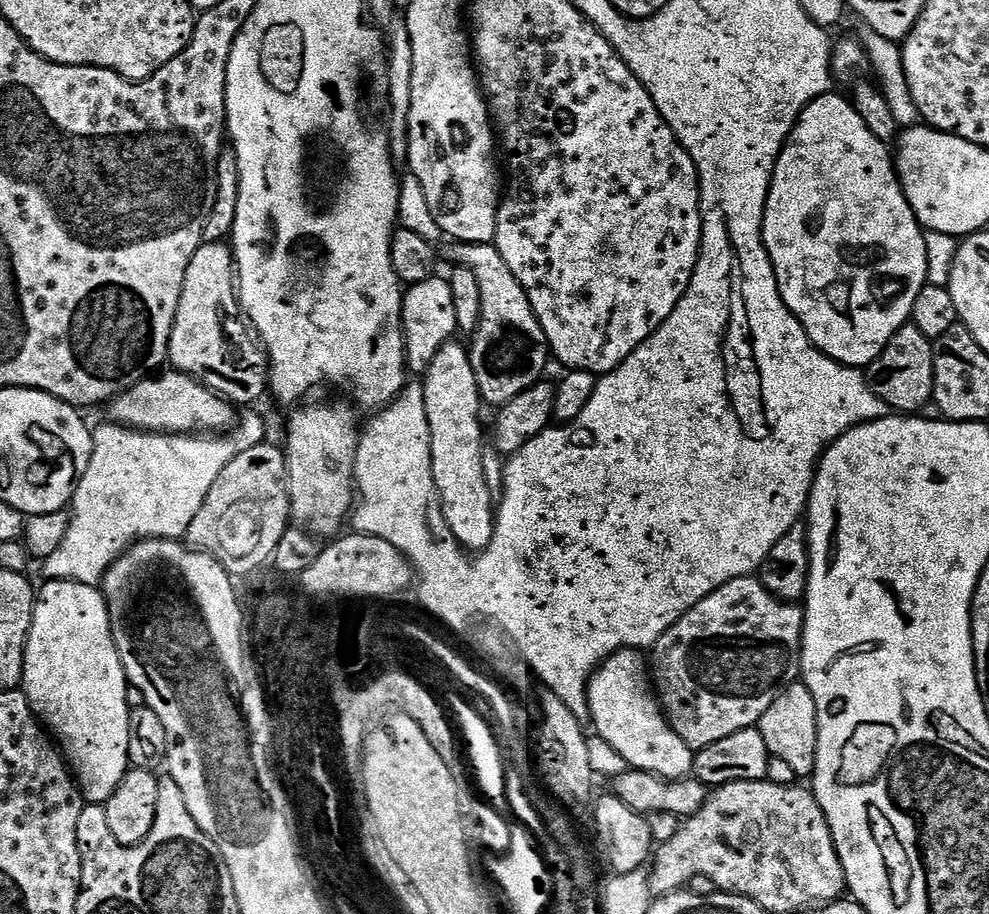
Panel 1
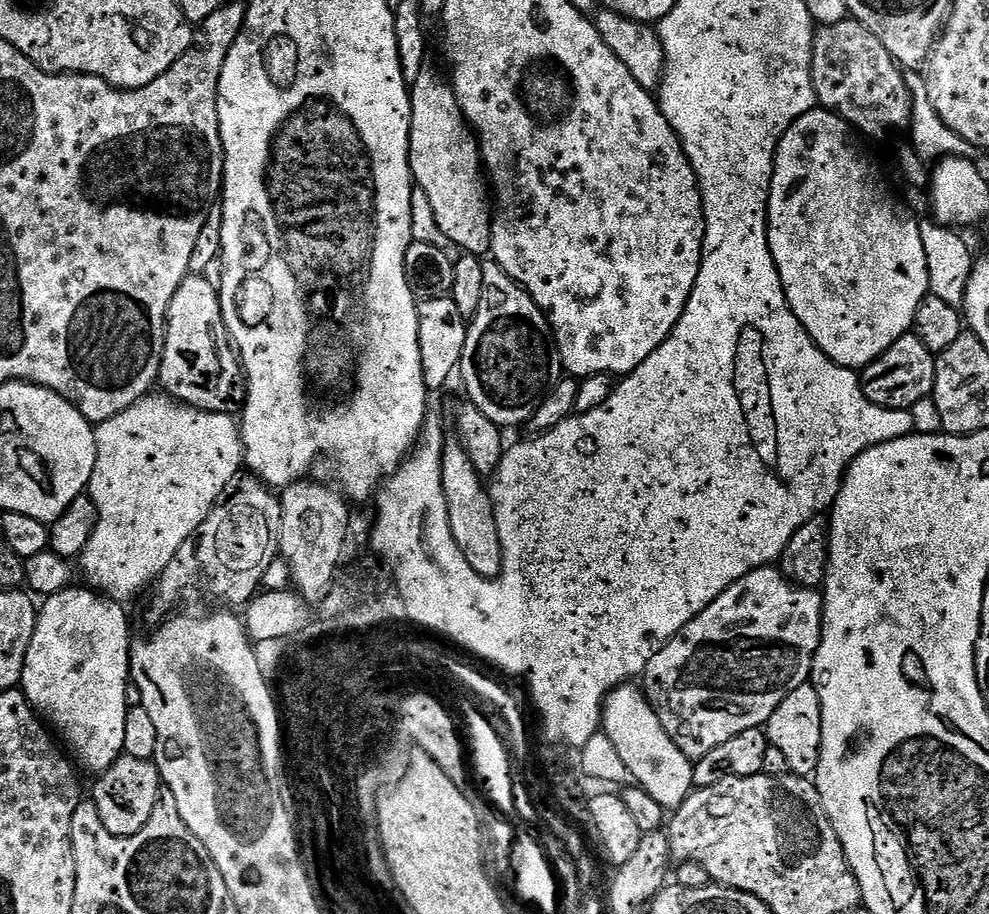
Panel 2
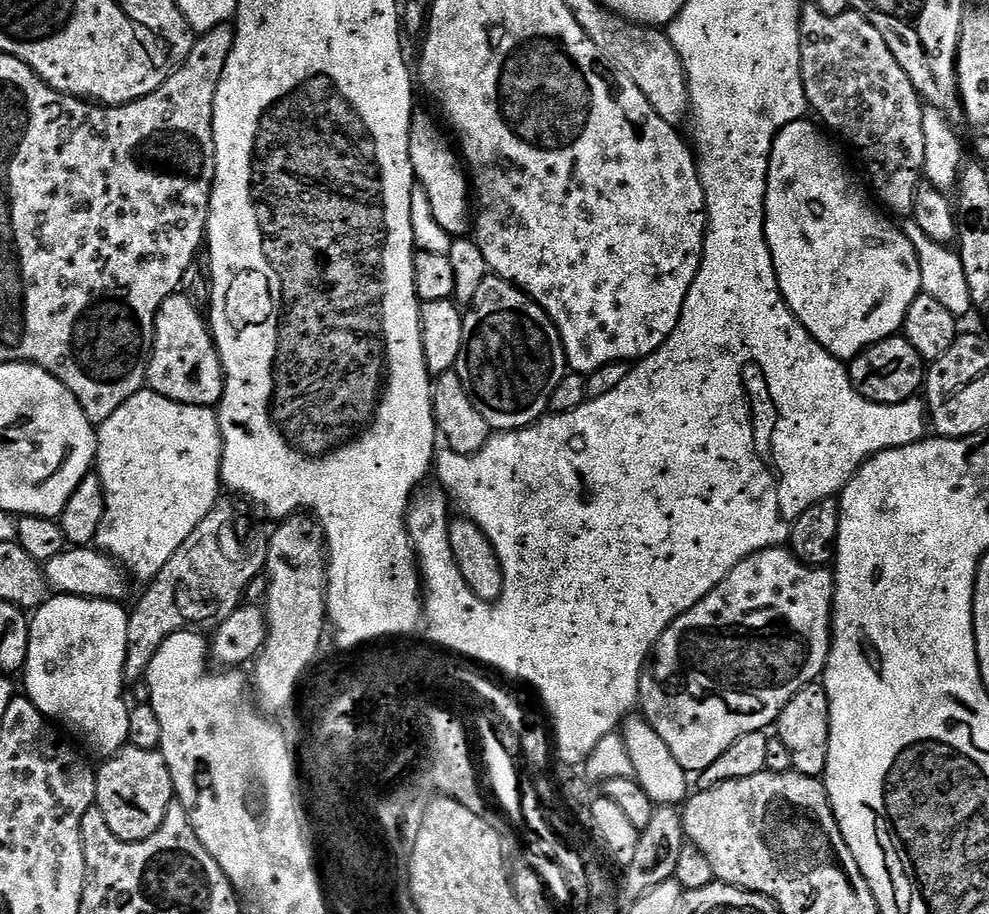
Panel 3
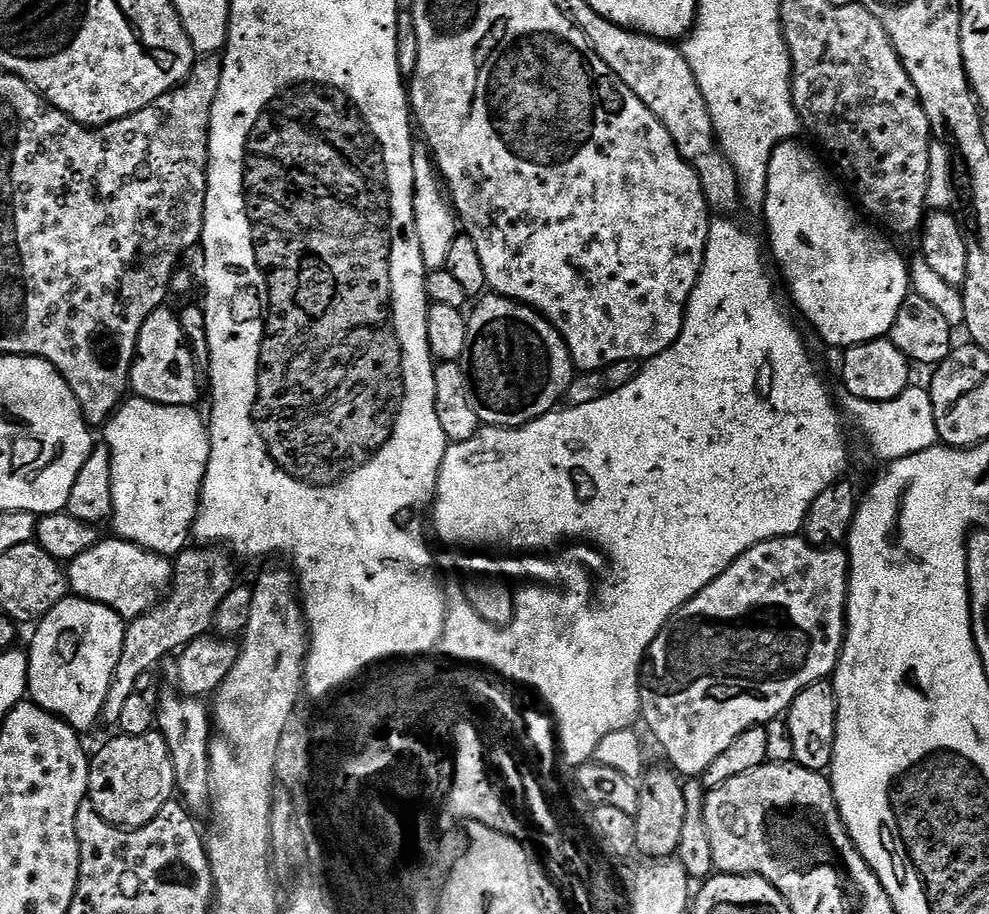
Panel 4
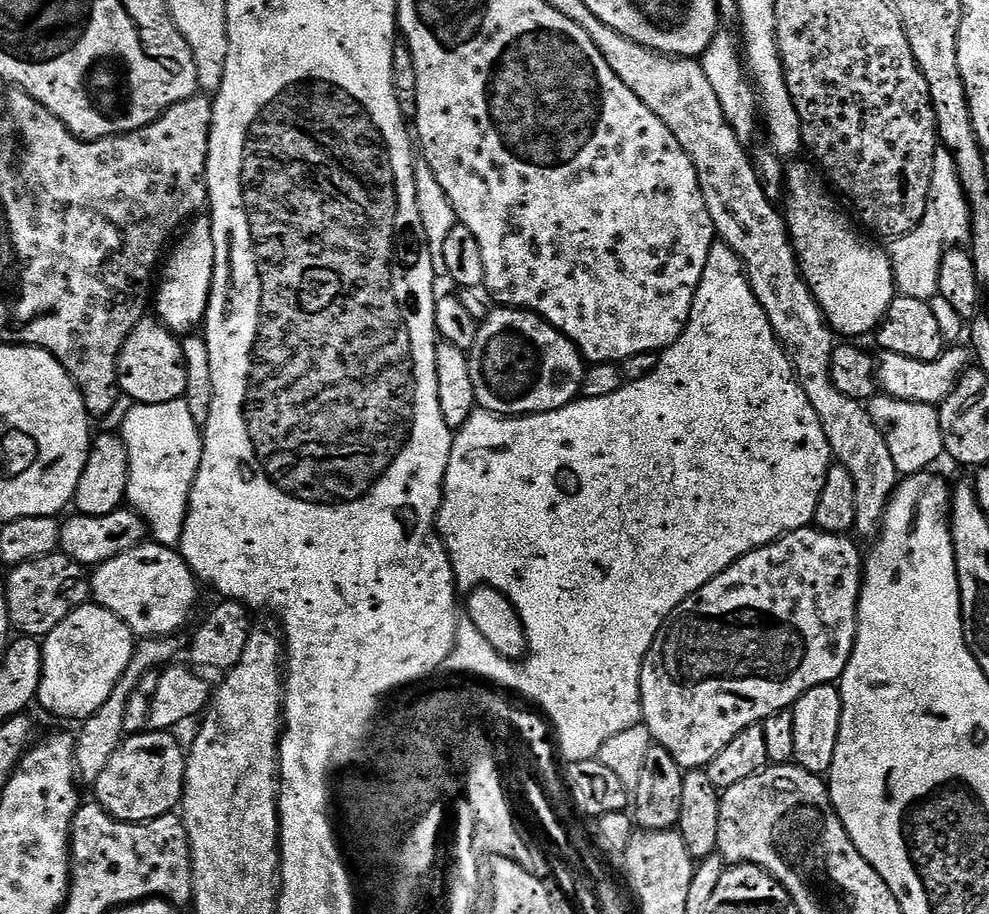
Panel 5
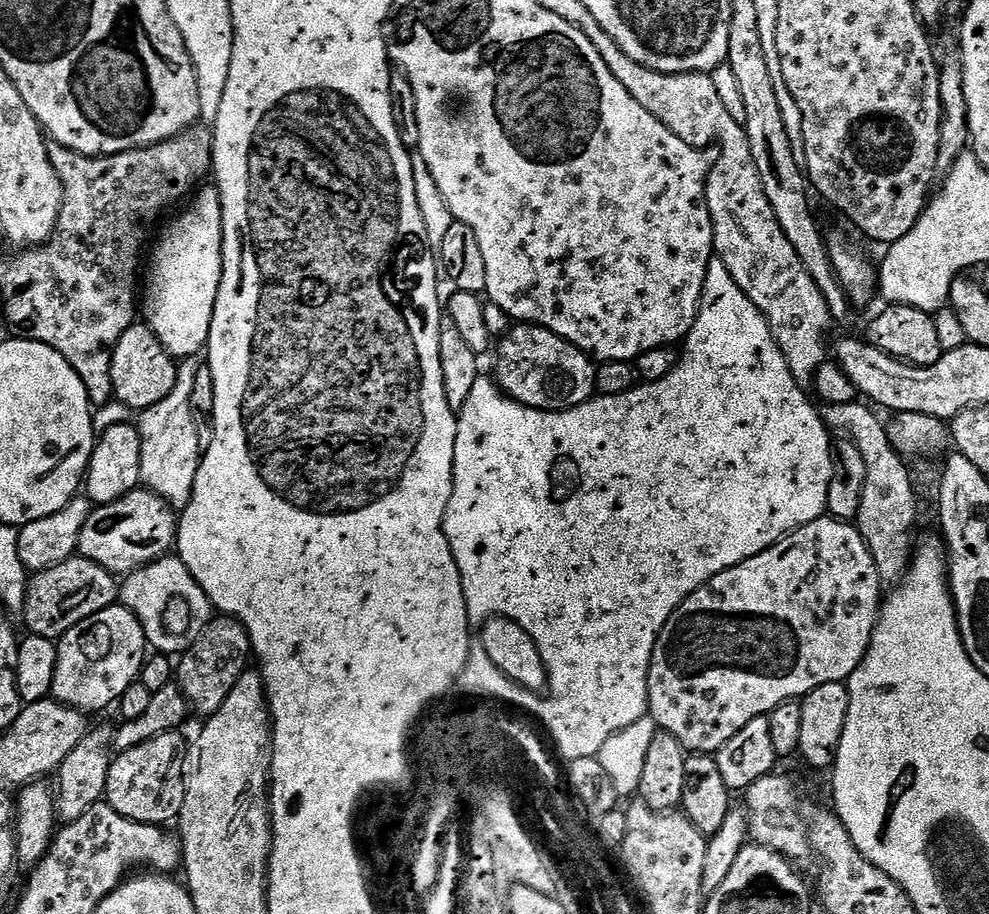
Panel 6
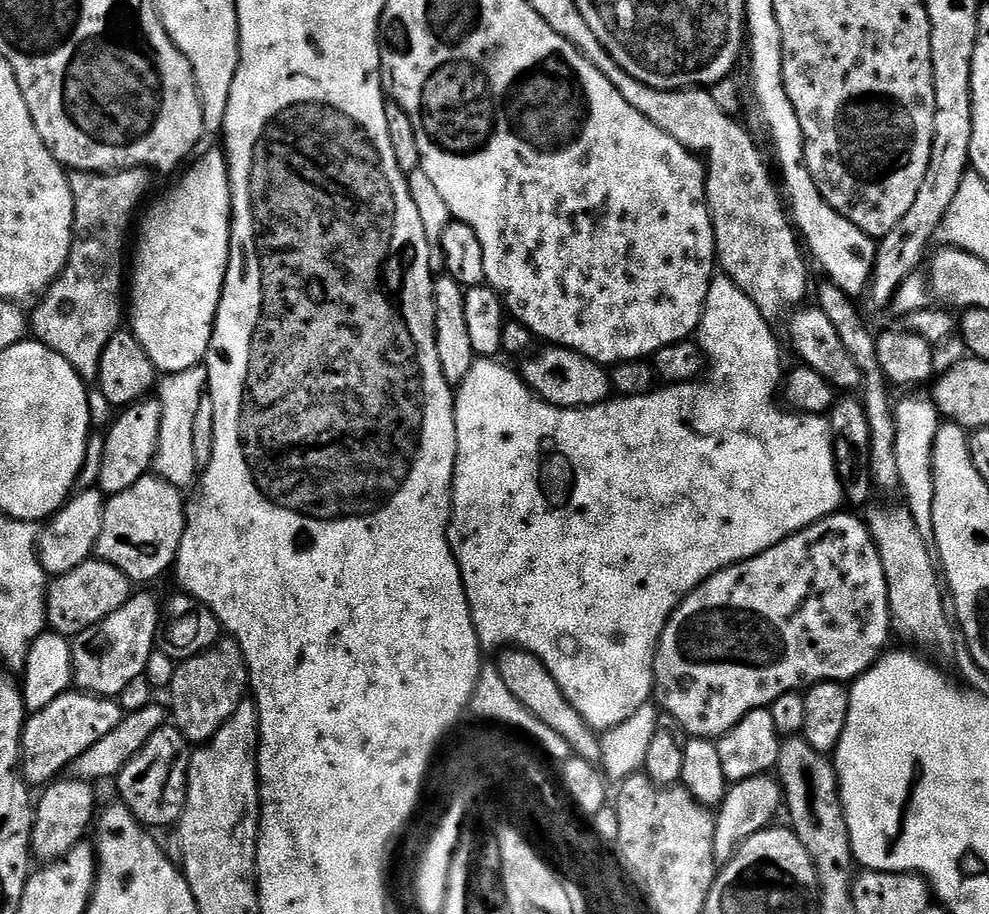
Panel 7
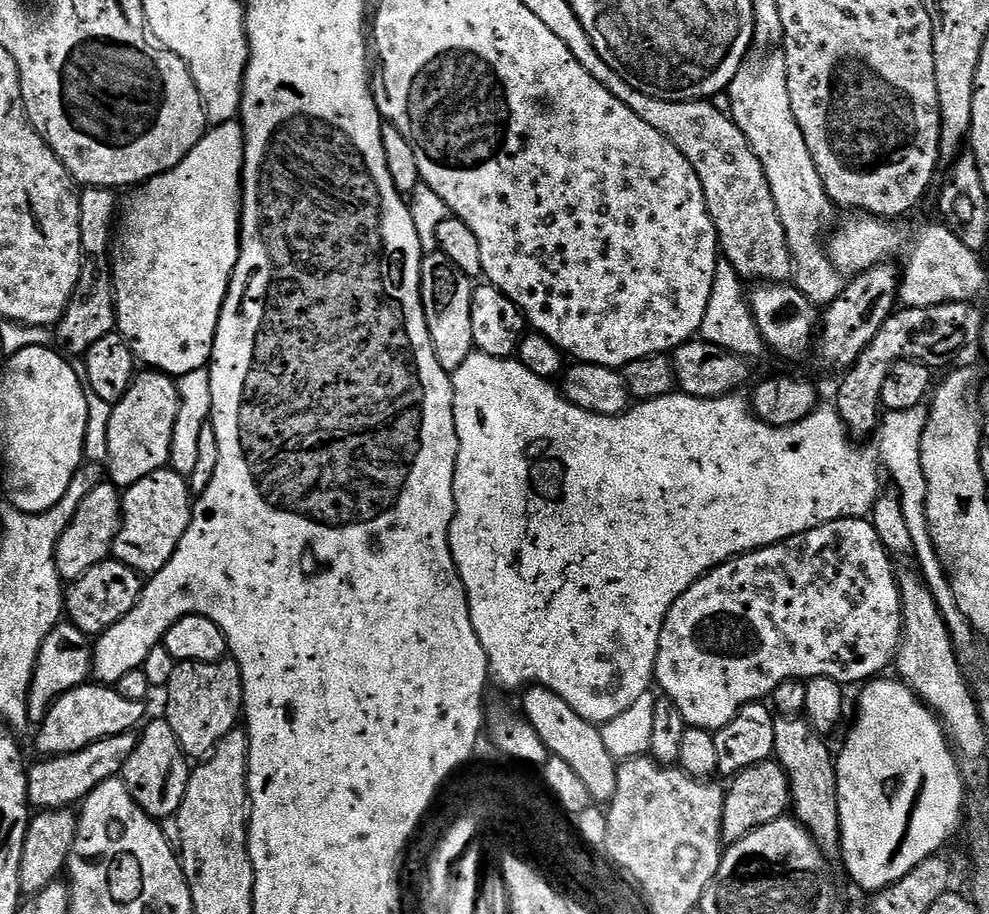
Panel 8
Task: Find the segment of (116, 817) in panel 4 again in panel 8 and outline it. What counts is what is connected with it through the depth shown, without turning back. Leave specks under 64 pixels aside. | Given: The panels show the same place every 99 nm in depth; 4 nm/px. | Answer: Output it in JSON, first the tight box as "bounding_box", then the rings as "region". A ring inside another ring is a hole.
{"bounding_box":[122,718,190,822],"region":[[[166,718],[151,720],[143,725],[139,733],[134,754],[126,758],[122,779],[140,809],[153,820],[163,822],[175,817],[176,811],[182,806],[190,775],[190,760],[185,756],[178,738],[174,738],[170,722]]]}

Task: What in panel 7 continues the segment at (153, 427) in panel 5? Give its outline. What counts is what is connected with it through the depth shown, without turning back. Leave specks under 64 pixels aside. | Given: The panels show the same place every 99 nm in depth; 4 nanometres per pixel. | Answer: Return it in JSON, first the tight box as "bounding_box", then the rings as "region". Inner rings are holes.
{"bounding_box":[154,364,208,490],"region":[[[204,364],[194,366],[190,370],[167,373],[158,384],[162,426],[158,434],[154,472],[181,490],[191,489],[198,480],[198,469],[194,458],[194,414],[198,414],[198,406],[205,400],[207,390],[208,369]]]}

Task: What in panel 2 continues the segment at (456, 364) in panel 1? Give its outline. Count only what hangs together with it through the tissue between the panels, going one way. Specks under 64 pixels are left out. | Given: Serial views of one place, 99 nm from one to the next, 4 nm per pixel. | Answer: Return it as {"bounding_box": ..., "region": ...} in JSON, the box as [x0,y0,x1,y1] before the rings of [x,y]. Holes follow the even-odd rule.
{"bounding_box":[442,442,502,578],"region":[[[458,442],[444,445],[442,456],[442,489],[445,490],[446,506],[449,508],[450,530],[454,534],[454,542],[458,542],[458,550],[470,562],[470,567],[478,574],[489,578],[500,575],[502,566],[502,546],[498,538],[498,526],[492,513],[492,498],[486,491],[481,473],[476,471],[474,462],[466,454],[466,450]]]}

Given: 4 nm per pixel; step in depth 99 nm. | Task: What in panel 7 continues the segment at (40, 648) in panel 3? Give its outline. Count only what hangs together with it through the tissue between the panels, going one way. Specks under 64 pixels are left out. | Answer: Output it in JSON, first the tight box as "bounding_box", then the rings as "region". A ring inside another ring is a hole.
{"bounding_box":[72,590,162,697],"region":[[[140,590],[129,598],[122,610],[114,610],[114,614],[106,617],[101,624],[82,630],[82,634],[72,640],[72,679],[75,687],[94,696],[119,697],[120,692],[126,690],[127,683],[143,676],[161,624],[162,612],[156,609],[155,598],[148,590]]]}

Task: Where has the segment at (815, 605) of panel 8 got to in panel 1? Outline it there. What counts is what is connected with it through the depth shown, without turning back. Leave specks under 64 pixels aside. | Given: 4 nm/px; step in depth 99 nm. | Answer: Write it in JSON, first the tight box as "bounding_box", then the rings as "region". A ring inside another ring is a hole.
{"bounding_box":[650,575,804,750],"region":[[[755,575],[734,578],[714,590],[698,606],[658,638],[650,652],[650,672],[660,707],[669,726],[688,747],[699,750],[738,730],[755,728],[762,714],[800,676],[800,647],[804,633],[804,609],[799,603],[777,600]]]}

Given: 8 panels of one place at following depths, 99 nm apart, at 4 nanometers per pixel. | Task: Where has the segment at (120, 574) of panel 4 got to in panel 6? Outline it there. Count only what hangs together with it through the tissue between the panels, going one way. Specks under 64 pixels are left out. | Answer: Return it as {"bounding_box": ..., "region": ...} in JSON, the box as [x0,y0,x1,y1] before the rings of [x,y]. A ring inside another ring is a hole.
{"bounding_box":[118,554,214,654],"region":[[[165,554],[145,568],[127,573],[118,584],[118,600],[140,619],[144,637],[160,654],[182,654],[206,630],[214,618],[214,609],[208,596],[196,579],[186,570],[179,555]]]}

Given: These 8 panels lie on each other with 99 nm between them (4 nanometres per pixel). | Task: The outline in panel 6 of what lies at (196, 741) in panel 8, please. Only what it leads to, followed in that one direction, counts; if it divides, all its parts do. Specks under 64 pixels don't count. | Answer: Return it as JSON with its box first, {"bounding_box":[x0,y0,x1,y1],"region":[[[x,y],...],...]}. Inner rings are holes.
{"bounding_box":[174,614,252,718],"region":[[[223,614],[217,615],[202,630],[198,642],[190,646],[179,657],[174,668],[174,680],[179,684],[180,692],[188,700],[188,707],[200,718],[213,716],[226,702],[230,690],[234,690],[234,682],[246,671],[252,656],[252,643],[240,620]]]}

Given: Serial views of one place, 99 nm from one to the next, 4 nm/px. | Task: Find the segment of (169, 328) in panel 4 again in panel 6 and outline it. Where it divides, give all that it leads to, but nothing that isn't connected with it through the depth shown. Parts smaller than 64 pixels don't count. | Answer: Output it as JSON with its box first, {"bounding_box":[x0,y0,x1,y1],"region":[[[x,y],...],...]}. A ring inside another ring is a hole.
{"bounding_box":[110,323,177,410],"region":[[[147,323],[132,324],[124,331],[122,338],[118,338],[112,351],[110,378],[115,403],[143,410],[162,402],[162,398],[166,398],[166,394],[170,394],[170,390],[176,385],[177,367],[177,361],[164,349],[162,342],[158,342]]]}

